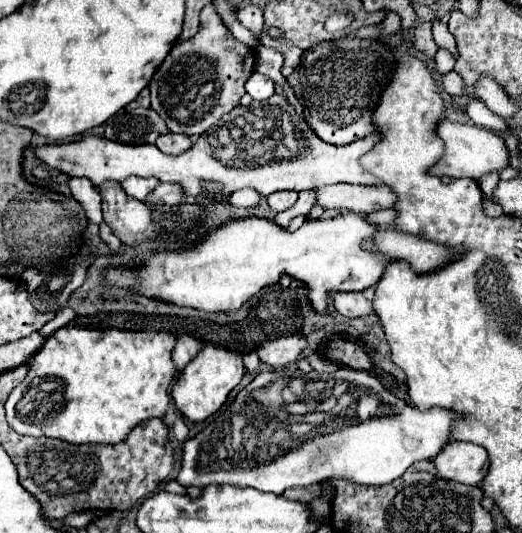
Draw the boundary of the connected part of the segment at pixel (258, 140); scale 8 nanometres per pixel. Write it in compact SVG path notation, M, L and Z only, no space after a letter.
M283 95L269 99L265 117L247 129L253 133L245 135L243 131L245 129L237 127L237 133L233 133L227 141L221 141L217 135L203 135L189 151L183 151L183 155L165 155L157 149L157 145L123 145L99 137L85 137L65 145L45 145L37 149L35 155L49 167L71 177L91 179L97 187L105 181L121 183L131 175L157 177L165 183L183 185L187 195L209 195L215 201L221 201L229 193L245 187L253 187L259 195L267 197L275 191L299 193L337 183L383 185L377 177L363 171L357 161L377 143L377 135L369 135L341 147L329 145L309 129L305 119L295 115Z

